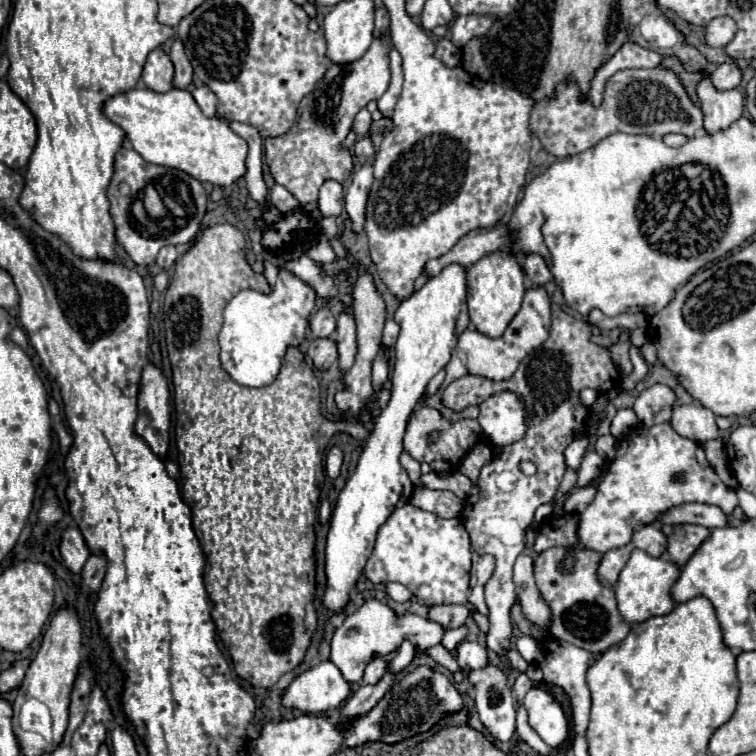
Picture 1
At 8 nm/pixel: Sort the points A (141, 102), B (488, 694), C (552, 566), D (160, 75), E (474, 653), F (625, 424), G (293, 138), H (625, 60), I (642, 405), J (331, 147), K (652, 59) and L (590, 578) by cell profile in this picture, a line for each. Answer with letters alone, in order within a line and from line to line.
A
B
C L
D
E
F
G J
H K
I

